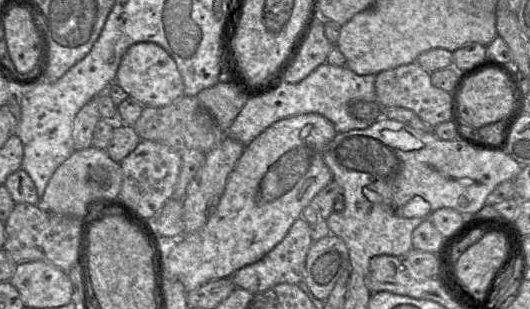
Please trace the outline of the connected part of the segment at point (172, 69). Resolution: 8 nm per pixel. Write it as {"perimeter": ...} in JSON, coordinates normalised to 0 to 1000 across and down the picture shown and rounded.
{"perimeter":[[[287,136],[257,139],[240,159],[217,269],[270,346],[309,346],[347,307],[347,269],[332,201],[306,152]]]}

